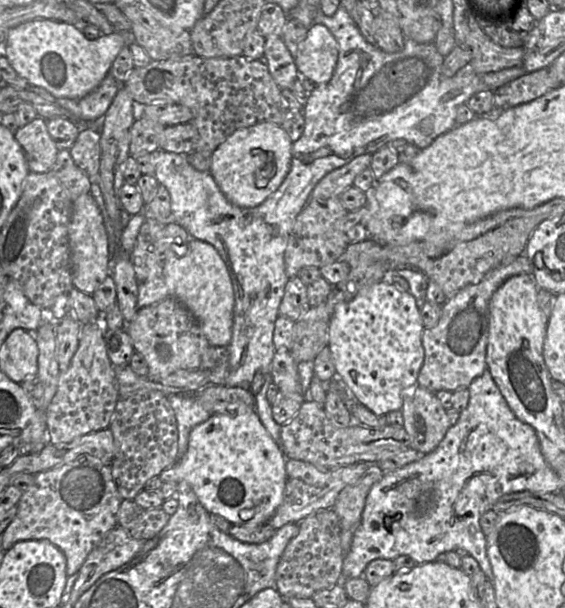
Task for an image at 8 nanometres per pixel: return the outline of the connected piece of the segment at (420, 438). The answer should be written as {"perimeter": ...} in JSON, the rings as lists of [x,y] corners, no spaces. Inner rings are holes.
{"perimeter":[[[418,384],[415,385],[414,394],[405,398],[401,411],[410,448],[422,455],[434,451],[451,427],[446,410],[436,394]]]}

